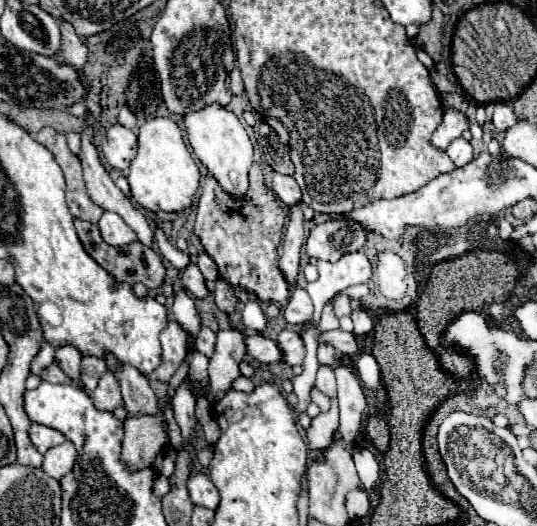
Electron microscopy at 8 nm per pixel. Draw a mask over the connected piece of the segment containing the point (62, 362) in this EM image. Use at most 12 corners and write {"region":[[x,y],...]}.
{"region":[[74,346],[56,348],[56,364],[74,384],[80,380],[80,354]]}

